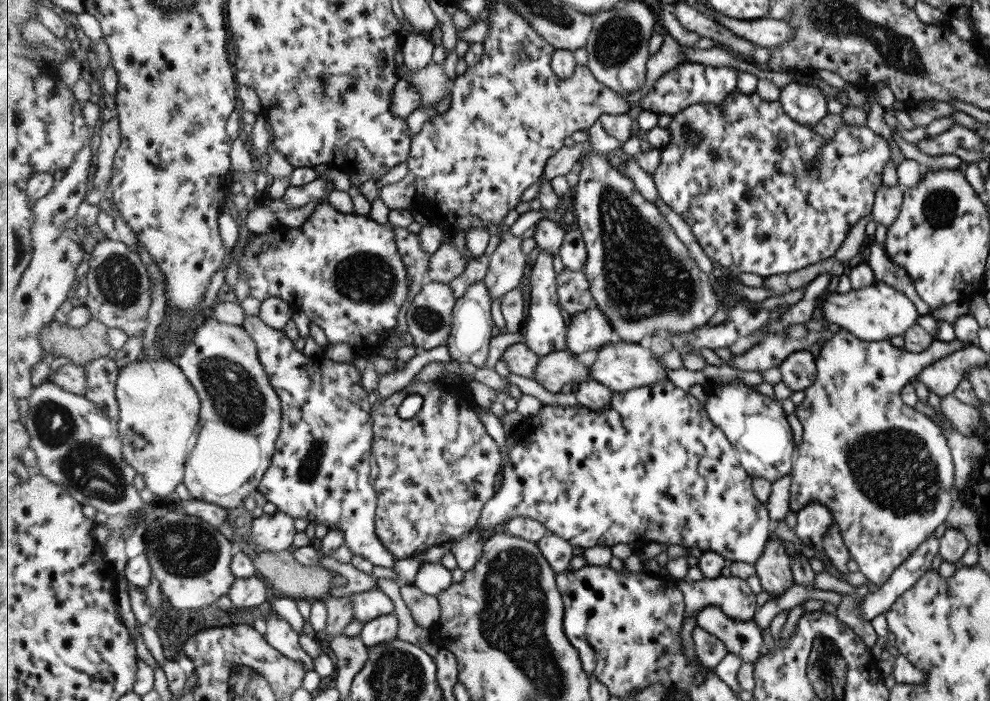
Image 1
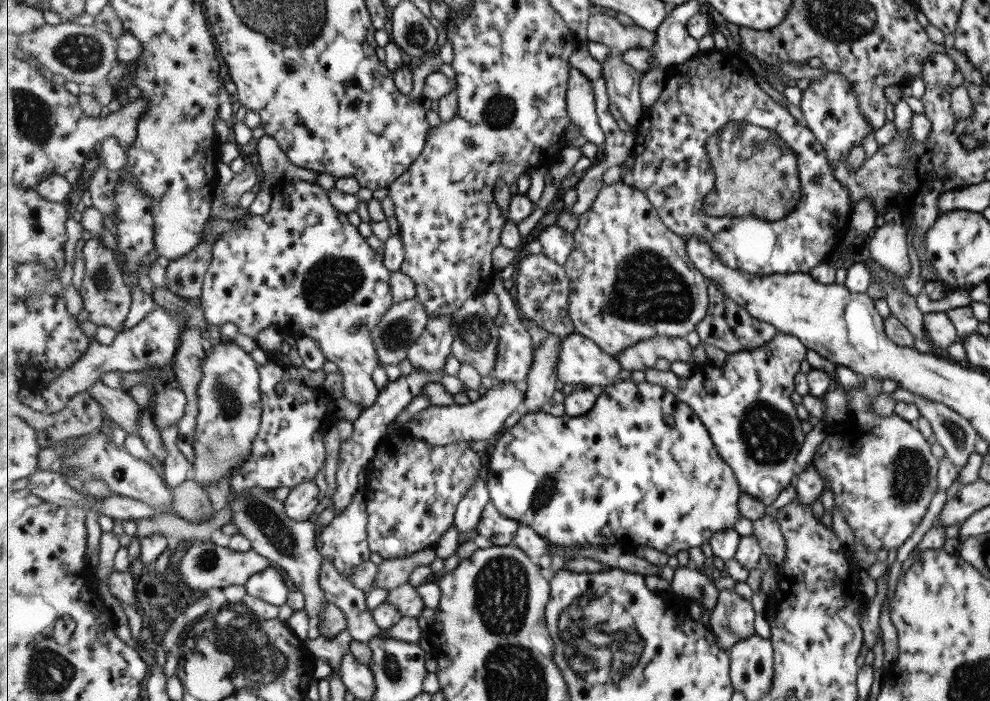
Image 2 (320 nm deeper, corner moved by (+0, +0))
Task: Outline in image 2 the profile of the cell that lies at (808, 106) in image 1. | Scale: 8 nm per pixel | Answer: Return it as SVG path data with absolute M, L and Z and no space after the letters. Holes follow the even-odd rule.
M828 71L818 79L811 79L807 88L801 93L799 110L805 120L805 126L813 131L817 142L824 146L828 164L846 158L849 151L860 144L866 134L874 132L868 120L860 111L856 94L849 81L836 72Z

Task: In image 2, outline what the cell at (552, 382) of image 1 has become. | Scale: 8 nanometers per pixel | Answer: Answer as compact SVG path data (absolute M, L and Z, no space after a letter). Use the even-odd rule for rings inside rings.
M499 382L494 383L483 396L477 401L467 403L466 405L431 405L429 408L422 410L415 417L411 417L406 428L408 431L417 438L428 442L432 446L447 446L448 444L459 442L472 442L475 440L486 440L488 442L493 441L493 438L497 432L503 432L505 420L515 412L522 411L524 406L524 400L526 399L526 391L521 391L517 386L517 382Z

